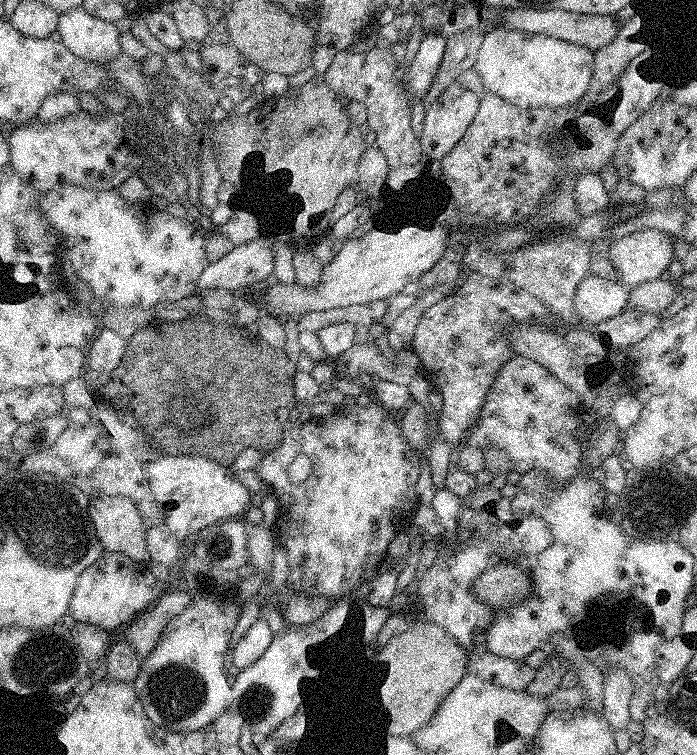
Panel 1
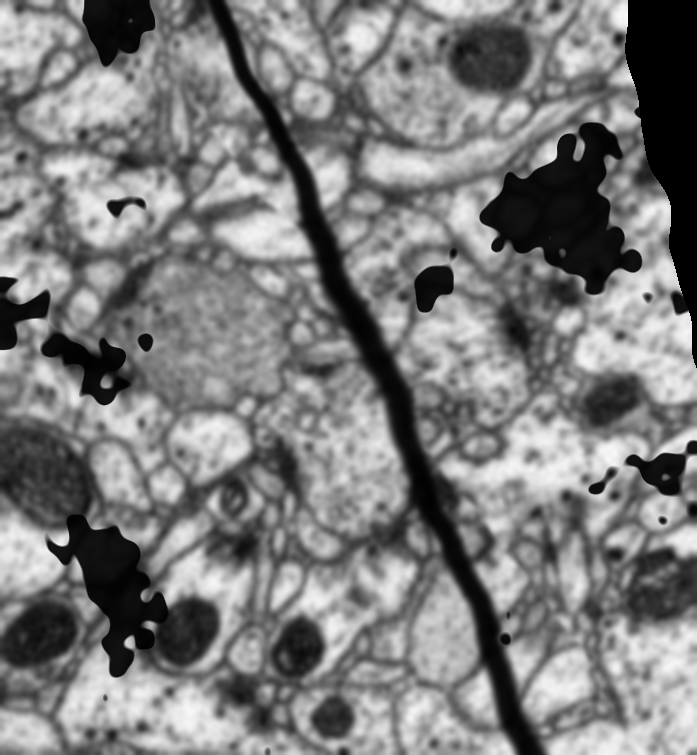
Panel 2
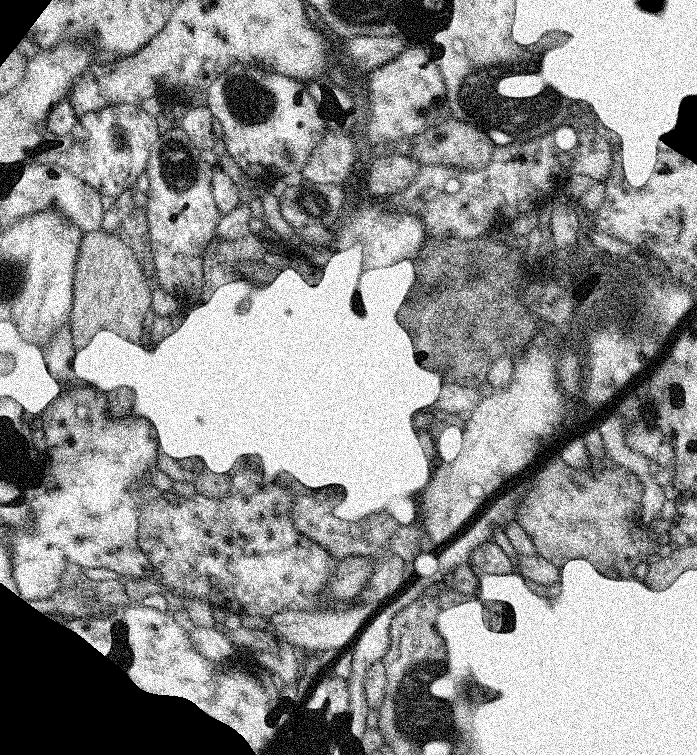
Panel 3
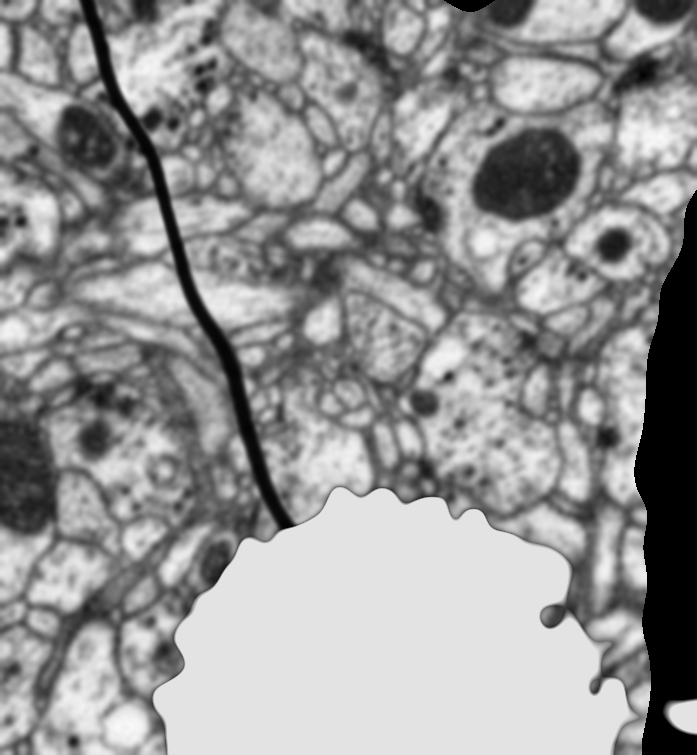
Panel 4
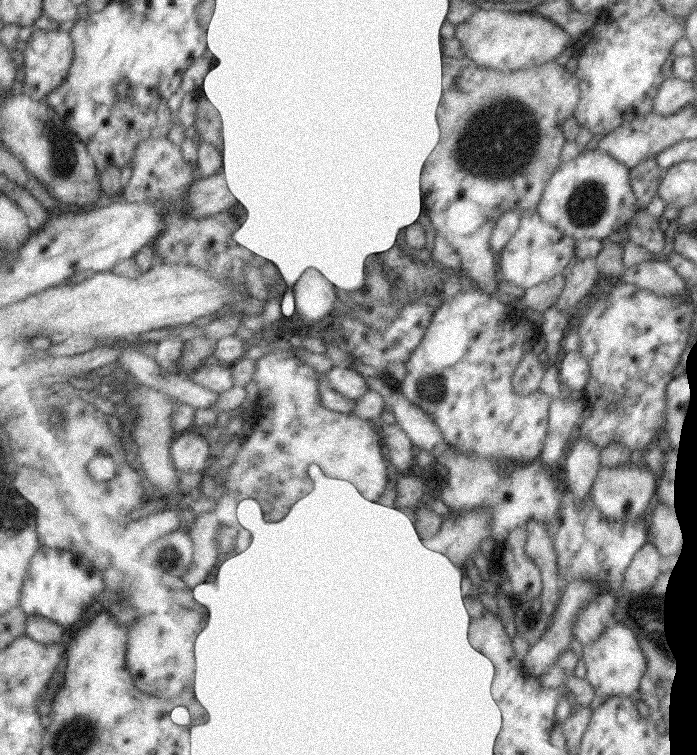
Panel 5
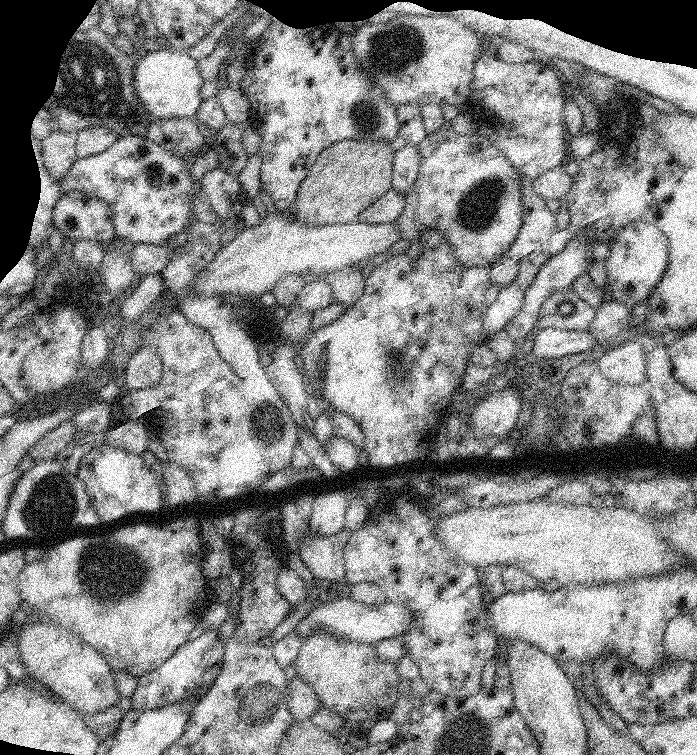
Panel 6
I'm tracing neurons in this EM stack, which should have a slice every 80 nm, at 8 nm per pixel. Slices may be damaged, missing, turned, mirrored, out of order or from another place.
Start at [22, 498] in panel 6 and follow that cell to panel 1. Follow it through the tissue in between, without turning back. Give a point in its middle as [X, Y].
[640, 257]

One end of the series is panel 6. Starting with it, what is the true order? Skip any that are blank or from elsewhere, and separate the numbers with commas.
6, 5, 4, 3, 2, 1

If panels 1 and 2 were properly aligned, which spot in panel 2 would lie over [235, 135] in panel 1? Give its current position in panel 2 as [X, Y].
[179, 39]

